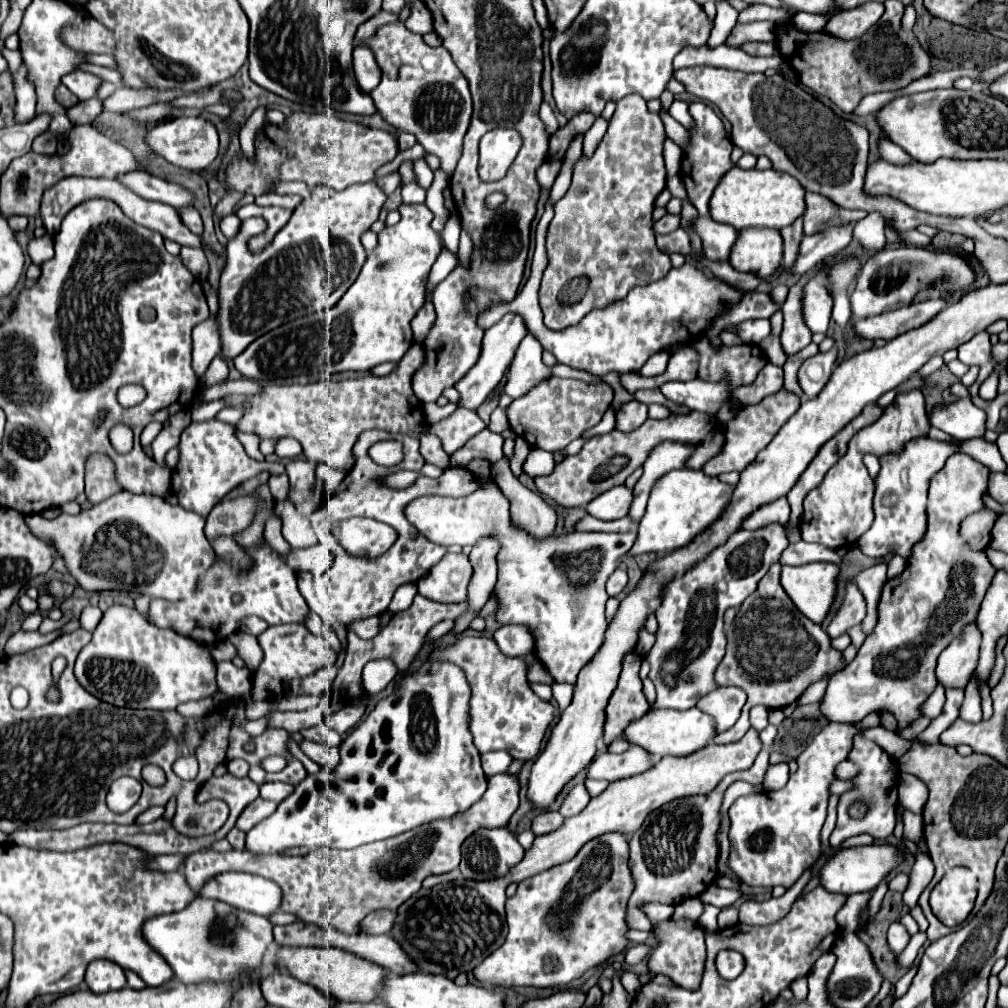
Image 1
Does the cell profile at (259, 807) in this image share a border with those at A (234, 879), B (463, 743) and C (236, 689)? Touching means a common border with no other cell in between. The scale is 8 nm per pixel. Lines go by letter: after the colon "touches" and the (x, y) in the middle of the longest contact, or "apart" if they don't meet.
A: apart
B: touches (263, 818)
C: apart

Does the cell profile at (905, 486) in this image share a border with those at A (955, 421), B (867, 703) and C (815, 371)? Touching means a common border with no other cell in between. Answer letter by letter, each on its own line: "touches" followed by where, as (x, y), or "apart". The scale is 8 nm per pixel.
A: touches (971, 438)
B: touches (928, 492)
C: apart

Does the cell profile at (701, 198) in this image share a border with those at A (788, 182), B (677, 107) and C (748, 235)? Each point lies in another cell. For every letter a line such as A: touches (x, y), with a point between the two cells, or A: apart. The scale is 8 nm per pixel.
A: touches (715, 188)
B: touches (691, 117)
C: apart

